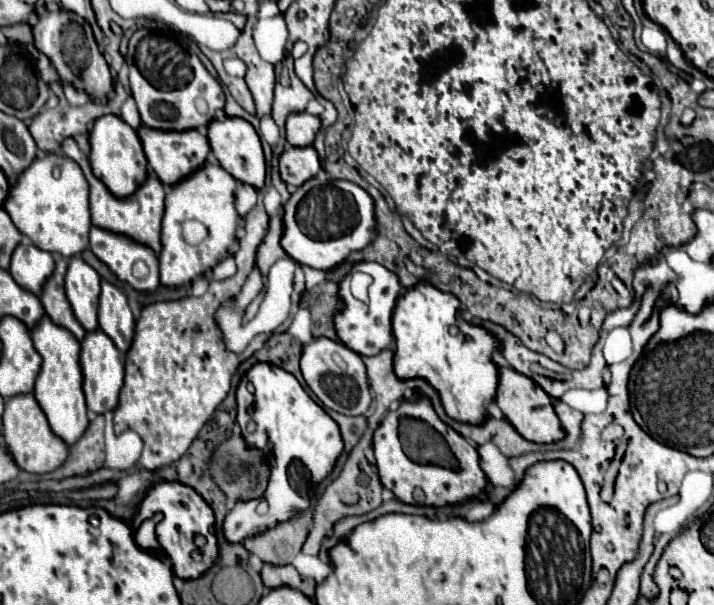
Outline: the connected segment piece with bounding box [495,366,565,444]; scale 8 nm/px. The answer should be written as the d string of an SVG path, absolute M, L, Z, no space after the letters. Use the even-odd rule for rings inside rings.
M499 366L499 384L495 394L495 404L501 408L505 418L515 426L515 430L529 442L551 444L565 436L565 432L561 432L561 424L557 420L557 414L553 412L553 404L549 396L545 394L545 390L513 368Z

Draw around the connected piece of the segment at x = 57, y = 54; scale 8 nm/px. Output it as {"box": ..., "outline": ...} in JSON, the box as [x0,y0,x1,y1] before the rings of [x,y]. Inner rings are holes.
{"box":[33,10,73,82],"outline":[[[45,10],[43,14],[39,14],[39,22],[33,26],[33,36],[35,36],[35,46],[55,64],[59,78],[63,82],[71,82],[73,72],[61,54],[61,30],[65,22],[67,22],[67,10],[59,12]]]}

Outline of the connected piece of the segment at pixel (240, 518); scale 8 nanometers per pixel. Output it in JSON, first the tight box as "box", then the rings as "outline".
{"box":[223,362,343,544],"outline":[[[257,362],[241,378],[235,396],[241,432],[245,432],[245,440],[253,440],[257,448],[265,448],[265,452],[269,452],[269,464],[273,464],[273,472],[269,478],[269,488],[261,500],[235,504],[227,514],[223,532],[233,544],[243,542],[245,536],[261,532],[261,528],[273,528],[273,524],[277,524],[277,520],[285,520],[293,508],[309,508],[311,494],[305,490],[305,484],[319,484],[333,470],[335,460],[343,450],[337,424],[287,370],[271,362]]]}

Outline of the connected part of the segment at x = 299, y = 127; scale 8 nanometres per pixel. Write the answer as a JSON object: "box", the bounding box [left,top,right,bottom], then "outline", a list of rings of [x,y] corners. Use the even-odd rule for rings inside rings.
{"box":[285,112,321,146],"outline":[[[293,112],[285,124],[285,138],[291,146],[311,146],[321,120],[309,112]]]}

